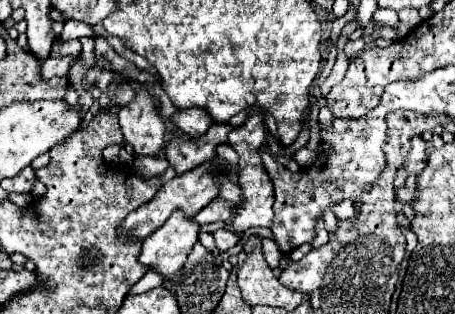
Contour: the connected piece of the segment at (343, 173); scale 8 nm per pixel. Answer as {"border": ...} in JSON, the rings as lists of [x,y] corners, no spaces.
{"border":[[[382,105],[380,109],[375,107],[368,111],[360,119],[334,119],[332,125],[320,129],[320,145],[316,161],[310,167],[296,173],[264,155],[264,165],[276,191],[274,201],[276,215],[270,229],[282,253],[288,255],[296,247],[312,243],[314,223],[322,215],[322,209],[330,209],[334,203],[342,199],[356,199],[376,181],[378,173],[382,173],[382,169],[386,167],[382,153],[388,131],[386,115],[388,113],[384,111]]]}

